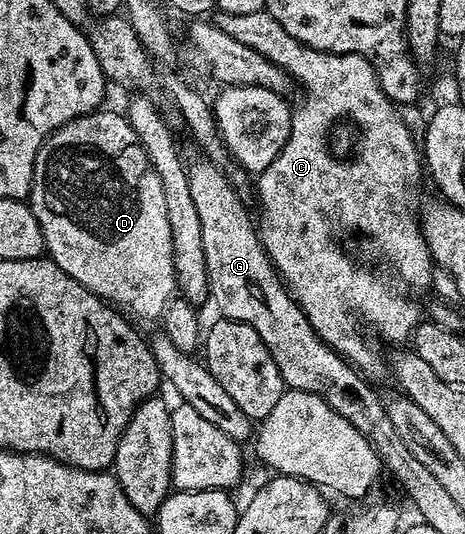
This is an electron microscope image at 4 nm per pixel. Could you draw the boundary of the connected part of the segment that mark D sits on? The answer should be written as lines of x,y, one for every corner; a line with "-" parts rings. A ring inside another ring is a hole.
106,109
90,111
88,115
70,119
65,125
57,128
41,145
41,149
37,153
29,206
37,217
37,225
41,225
46,254
51,262
56,263
65,274
76,279
80,285
99,296
100,299
110,301
116,308
126,312
128,316
136,315
139,319
157,319
157,321
164,318
171,298
177,295
173,233
169,227
169,213
165,213
165,192
161,189
161,177
157,177
157,173
151,167
145,149
139,144
137,133
133,133
131,122
128,121
126,114
119,112
118,115
117,112
106,111

